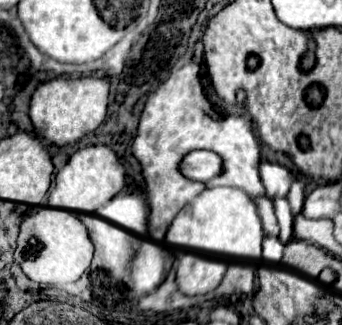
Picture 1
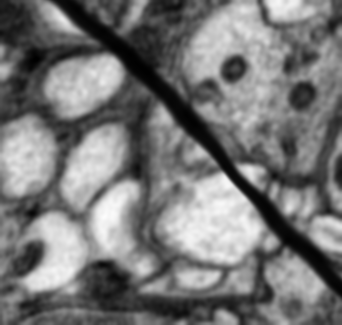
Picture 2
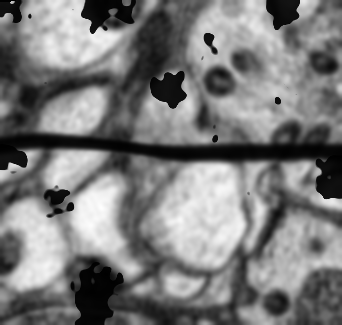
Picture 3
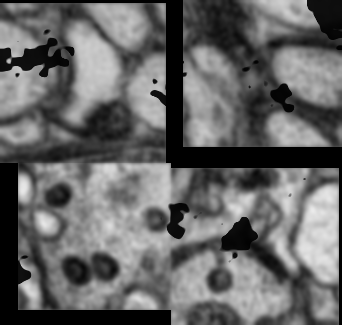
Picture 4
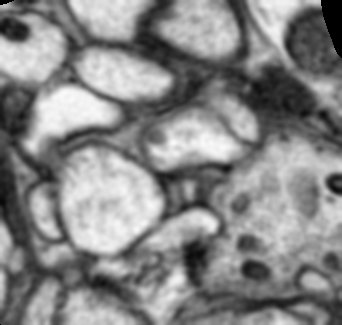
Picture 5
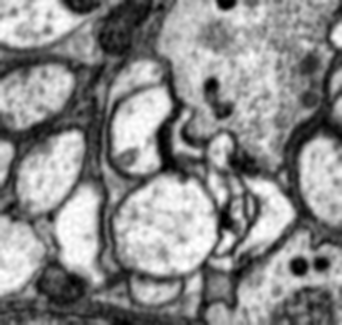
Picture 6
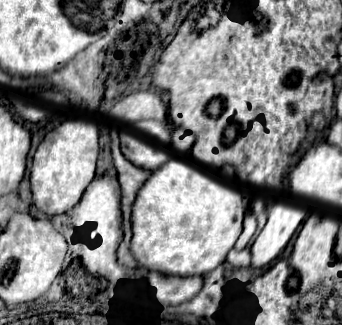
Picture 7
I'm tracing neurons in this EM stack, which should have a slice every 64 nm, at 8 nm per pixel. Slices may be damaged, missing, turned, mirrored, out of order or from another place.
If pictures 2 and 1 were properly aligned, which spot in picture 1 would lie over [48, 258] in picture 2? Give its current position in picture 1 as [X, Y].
[46, 253]

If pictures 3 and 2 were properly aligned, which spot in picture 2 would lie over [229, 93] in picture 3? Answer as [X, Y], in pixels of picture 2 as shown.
[209, 101]

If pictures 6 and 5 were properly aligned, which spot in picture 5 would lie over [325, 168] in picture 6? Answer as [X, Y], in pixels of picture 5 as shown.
[215, 324]

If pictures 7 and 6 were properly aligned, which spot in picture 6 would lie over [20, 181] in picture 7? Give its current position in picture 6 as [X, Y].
[1, 185]

